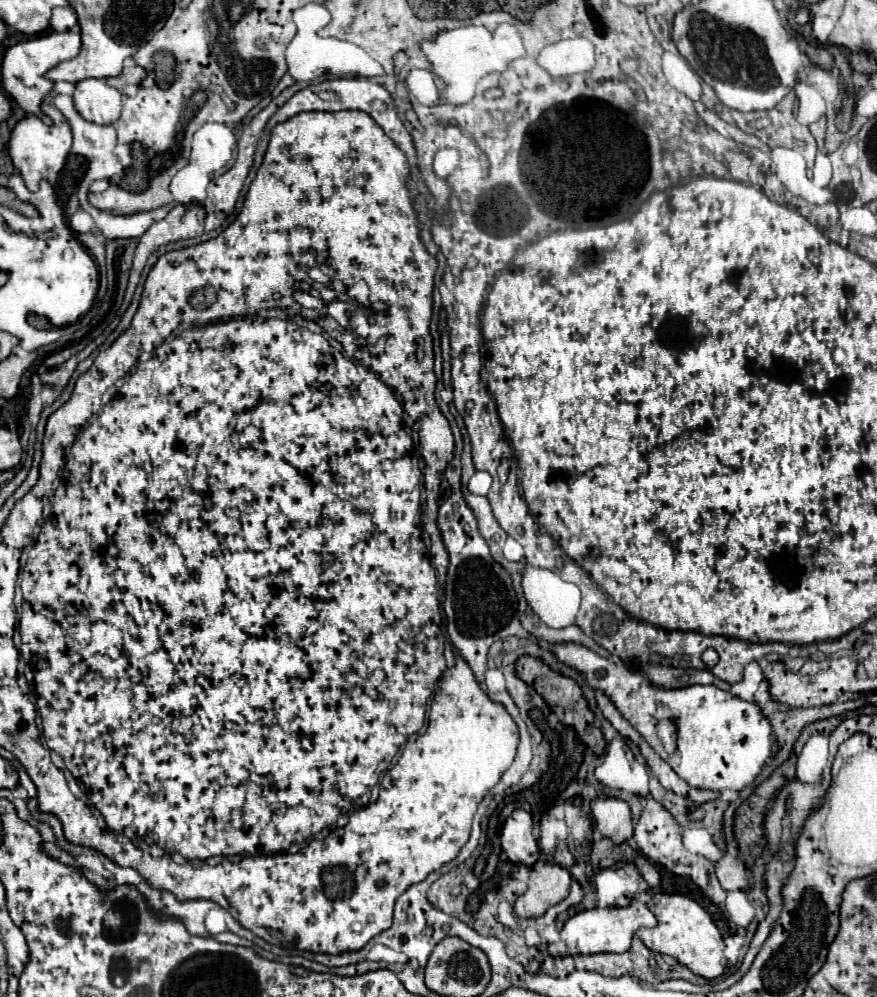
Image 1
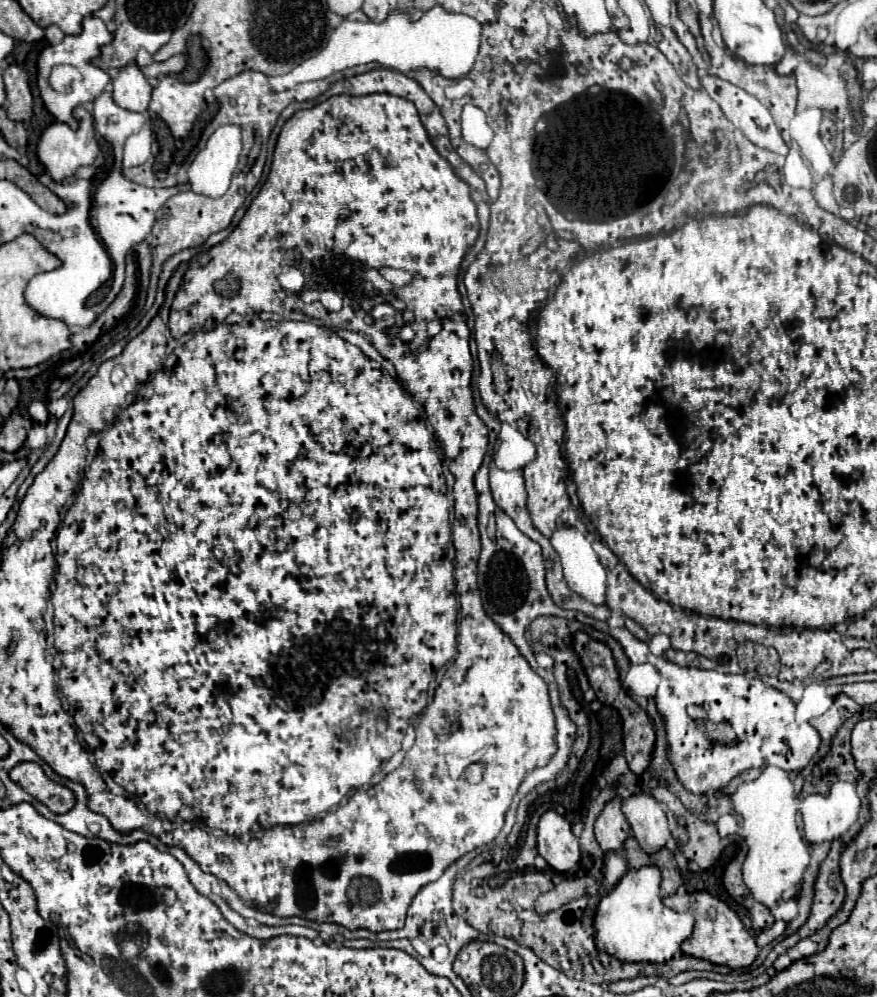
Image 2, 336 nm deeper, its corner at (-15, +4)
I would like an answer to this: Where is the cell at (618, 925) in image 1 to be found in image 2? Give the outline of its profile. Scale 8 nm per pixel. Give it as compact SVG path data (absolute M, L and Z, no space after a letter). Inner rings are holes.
M643 866L629 870L619 884L601 898L595 914L595 944L599 950L615 956L621 962L653 962L663 964L673 958L679 946L693 934L693 916L679 914L667 908L659 896L661 870Z

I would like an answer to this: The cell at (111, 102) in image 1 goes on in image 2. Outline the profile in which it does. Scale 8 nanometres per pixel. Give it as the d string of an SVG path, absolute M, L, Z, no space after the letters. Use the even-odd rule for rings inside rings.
M137 64L121 68L119 76L113 80L113 98L121 108L133 112L145 112L151 100L151 84L143 76Z

